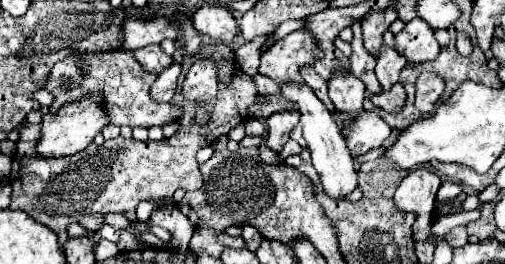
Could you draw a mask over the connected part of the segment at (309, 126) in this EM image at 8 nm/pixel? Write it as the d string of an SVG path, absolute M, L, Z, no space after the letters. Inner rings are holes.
M285 82L279 84L281 88L281 96L285 100L291 100L299 106L299 114L301 114L301 126L303 126L303 138L307 142L307 148L311 152L313 158L313 166L321 178L321 188L327 196L339 200L345 194L353 192L357 188L357 174L353 168L353 156L349 154L349 148L345 146L345 140L341 136L341 128L337 126L337 122L333 120L331 112L319 102L319 98L315 96L315 92L305 84L305 82Z

